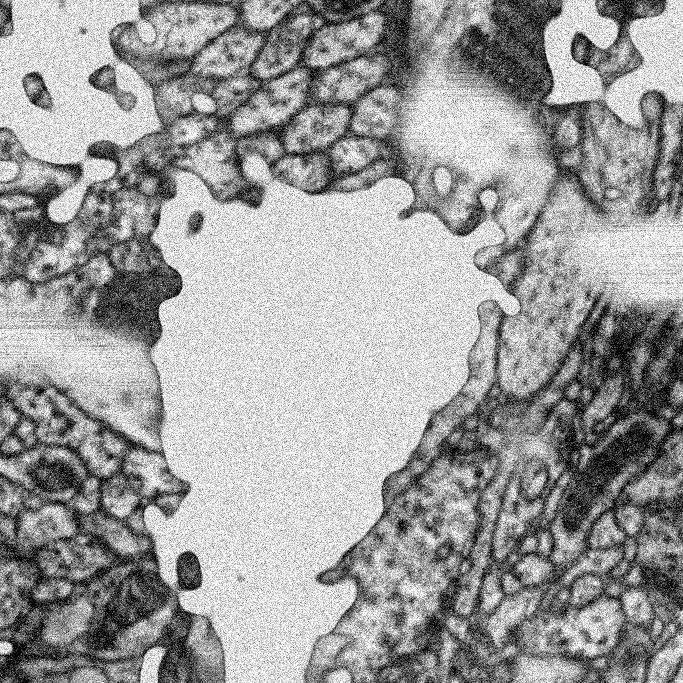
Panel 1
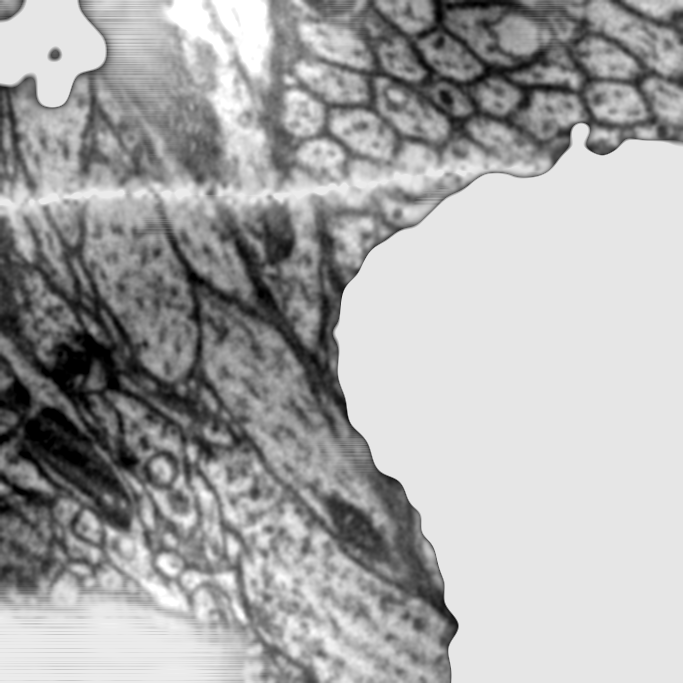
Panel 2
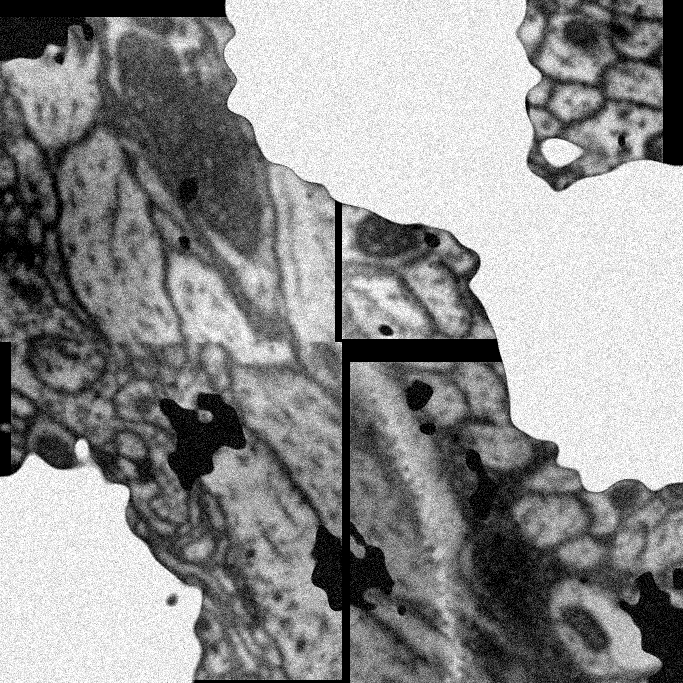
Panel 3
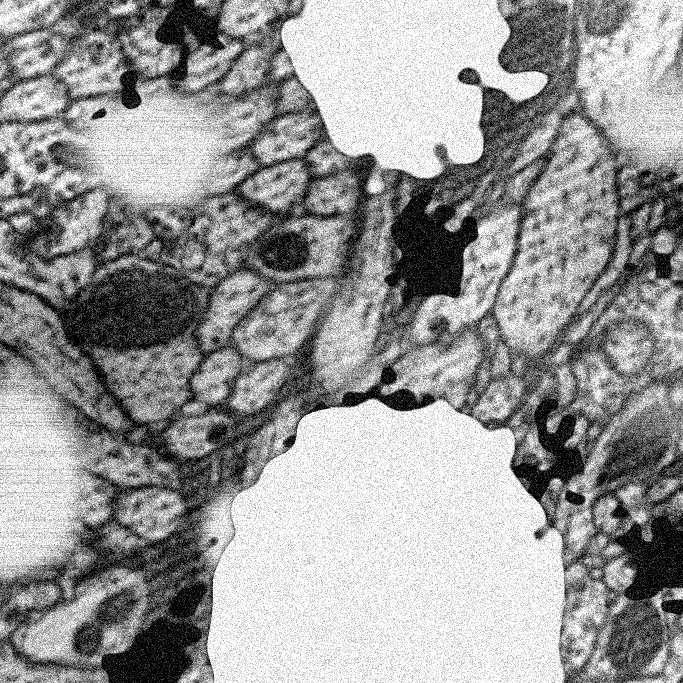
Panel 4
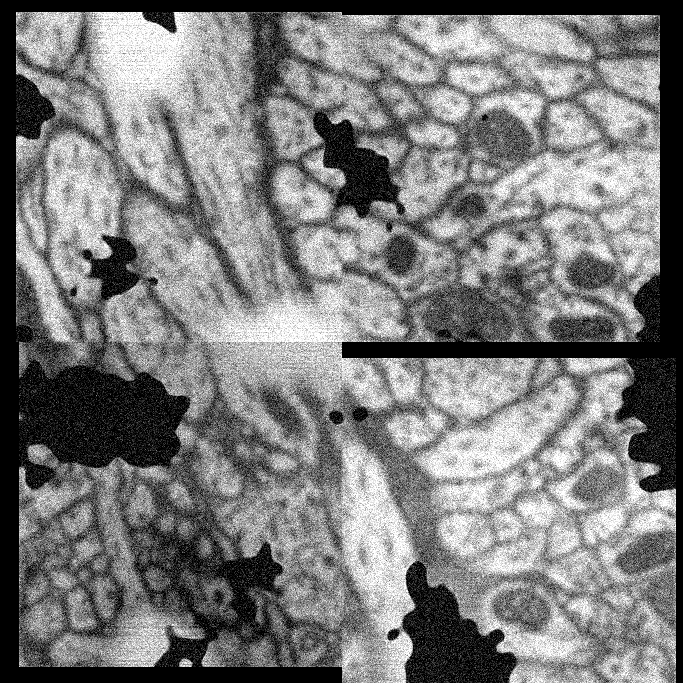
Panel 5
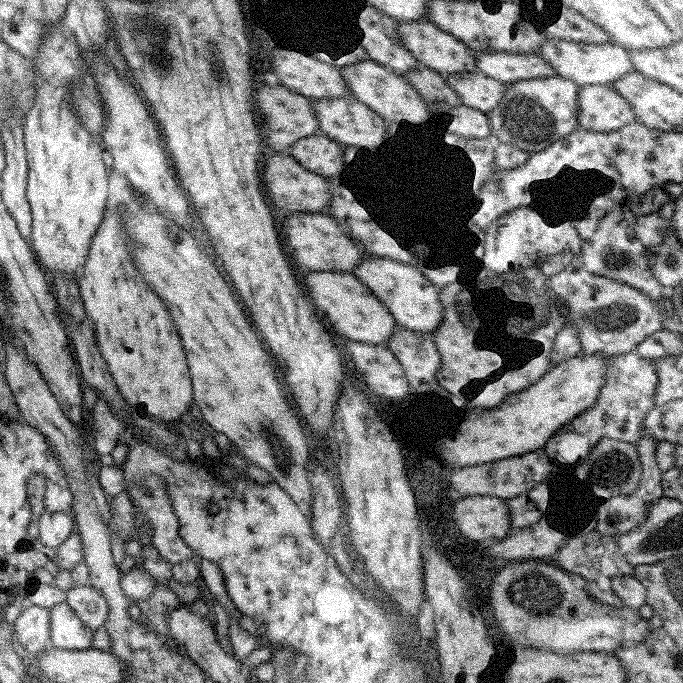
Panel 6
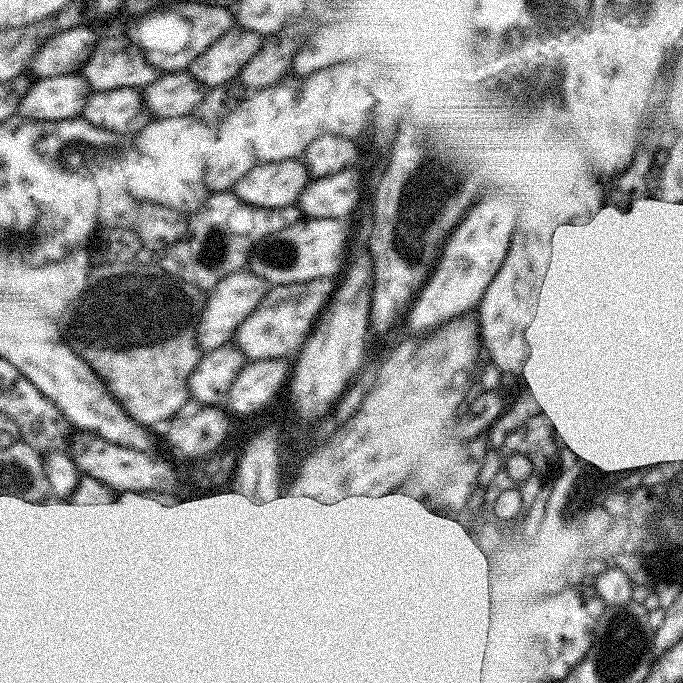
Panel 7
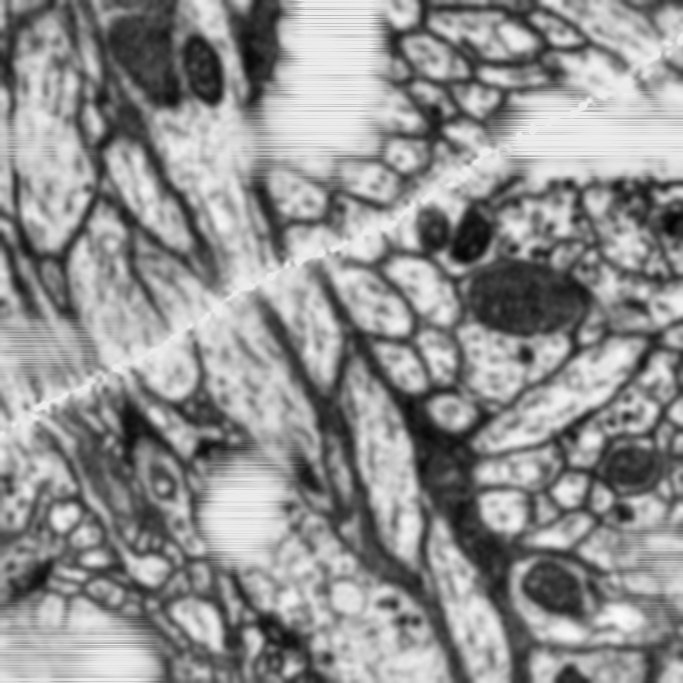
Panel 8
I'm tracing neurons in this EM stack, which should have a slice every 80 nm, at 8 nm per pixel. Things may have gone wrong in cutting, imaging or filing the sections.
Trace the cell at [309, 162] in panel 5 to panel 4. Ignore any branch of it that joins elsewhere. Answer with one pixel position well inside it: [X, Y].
[328, 157]

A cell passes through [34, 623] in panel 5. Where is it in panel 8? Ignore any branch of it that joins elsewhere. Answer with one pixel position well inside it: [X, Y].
[48, 617]

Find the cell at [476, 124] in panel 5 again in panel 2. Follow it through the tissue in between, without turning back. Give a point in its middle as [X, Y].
[546, 113]

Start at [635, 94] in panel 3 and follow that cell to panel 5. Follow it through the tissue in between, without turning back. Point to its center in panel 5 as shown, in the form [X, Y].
[566, 127]

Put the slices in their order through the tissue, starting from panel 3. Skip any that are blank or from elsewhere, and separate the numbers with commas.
3, 4, 7, 2, 1, 8, 6, 5

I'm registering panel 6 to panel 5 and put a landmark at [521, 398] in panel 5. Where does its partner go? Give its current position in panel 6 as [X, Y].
[529, 382]

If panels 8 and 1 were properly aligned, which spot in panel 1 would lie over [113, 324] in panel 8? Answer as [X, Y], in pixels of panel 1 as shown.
[558, 317]

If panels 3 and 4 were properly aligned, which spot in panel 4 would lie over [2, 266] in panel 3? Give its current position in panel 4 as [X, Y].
[676, 237]

